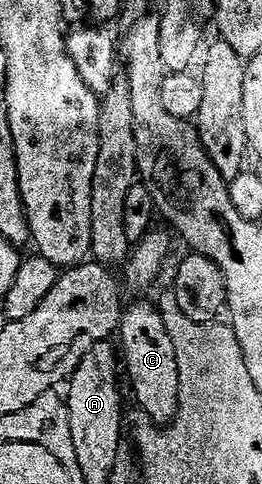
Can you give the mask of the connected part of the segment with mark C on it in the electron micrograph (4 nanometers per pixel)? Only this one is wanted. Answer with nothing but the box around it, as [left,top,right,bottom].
[120,303,180,426]

